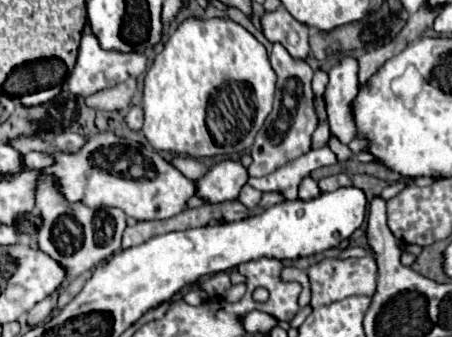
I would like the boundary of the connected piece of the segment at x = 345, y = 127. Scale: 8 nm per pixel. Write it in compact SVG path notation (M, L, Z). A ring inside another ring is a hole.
M352 56L342 58L334 68L328 70L330 82L324 90L324 102L330 122L330 132L348 144L354 138L356 124L352 120L350 102L358 94L358 62Z

